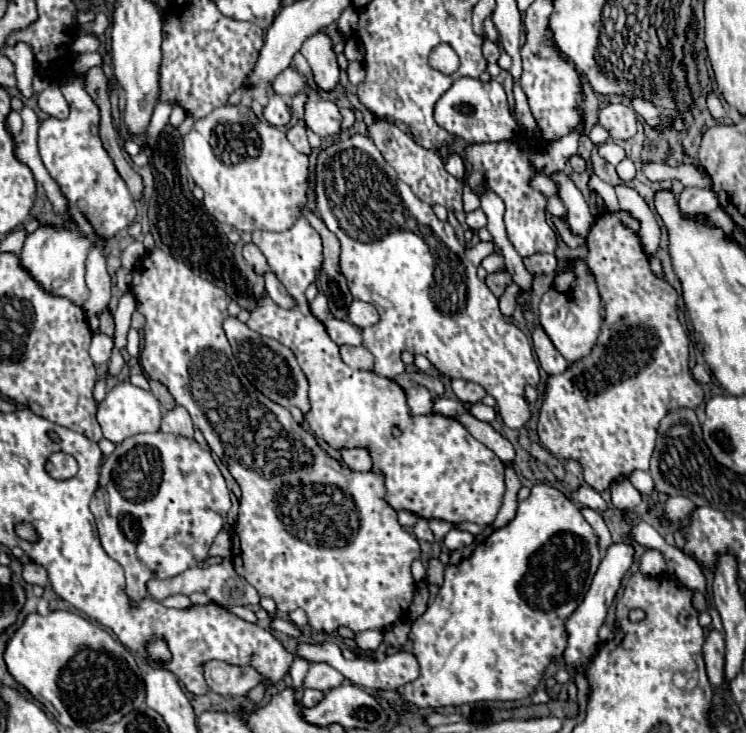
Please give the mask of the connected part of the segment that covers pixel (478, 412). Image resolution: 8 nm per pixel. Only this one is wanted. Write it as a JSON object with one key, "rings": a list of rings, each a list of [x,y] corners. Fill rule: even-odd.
{"rings":[[[474,403],[474,405],[470,405],[468,411],[470,411],[476,419],[480,419],[480,421],[488,421],[488,423],[492,423],[494,417],[496,417],[494,409],[492,409],[492,407],[486,407],[486,405],[482,405],[482,403]]]}

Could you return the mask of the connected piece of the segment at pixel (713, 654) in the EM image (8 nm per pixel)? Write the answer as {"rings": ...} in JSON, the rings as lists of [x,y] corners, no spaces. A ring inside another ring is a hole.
{"rings":[[[710,631],[704,643],[704,661],[708,679],[714,687],[720,687],[724,683],[724,653],[726,653],[726,643],[722,633]]]}

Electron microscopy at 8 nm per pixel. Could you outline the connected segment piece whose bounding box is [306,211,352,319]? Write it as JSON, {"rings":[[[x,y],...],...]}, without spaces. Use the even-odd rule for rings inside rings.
{"rings":[[[312,211],[306,213],[308,223],[318,231],[324,245],[324,265],[320,269],[320,291],[328,297],[330,313],[336,319],[344,319],[348,313],[348,305],[352,303],[352,295],[348,291],[348,285],[344,281],[344,275],[340,273],[340,243],[334,233],[328,231],[322,219],[318,219]]]}

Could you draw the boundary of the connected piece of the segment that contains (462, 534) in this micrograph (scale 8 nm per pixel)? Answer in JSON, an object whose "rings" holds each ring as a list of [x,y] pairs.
{"rings":[[[452,529],[446,537],[444,537],[444,545],[454,551],[454,549],[460,549],[460,547],[466,547],[474,543],[474,535],[467,531],[458,531],[458,529]]]}

